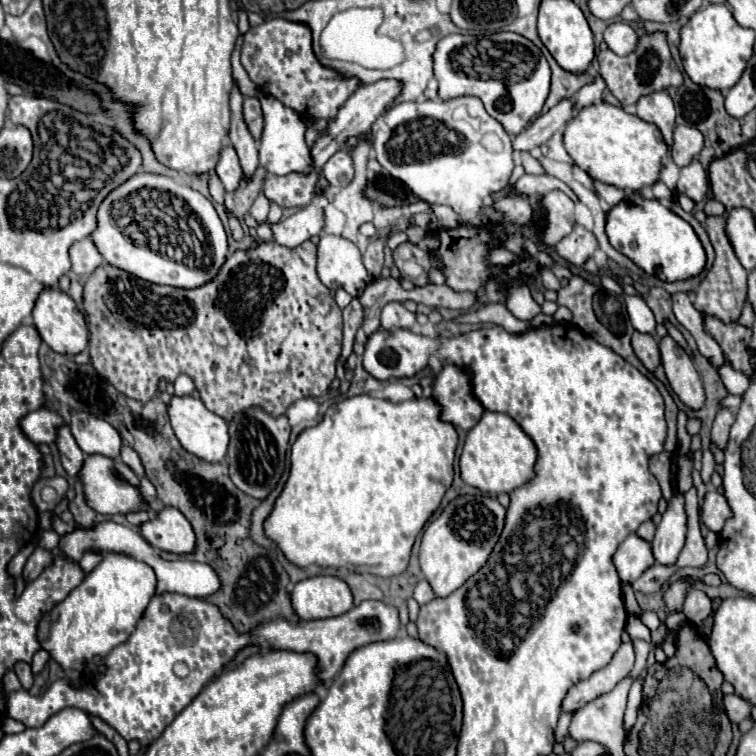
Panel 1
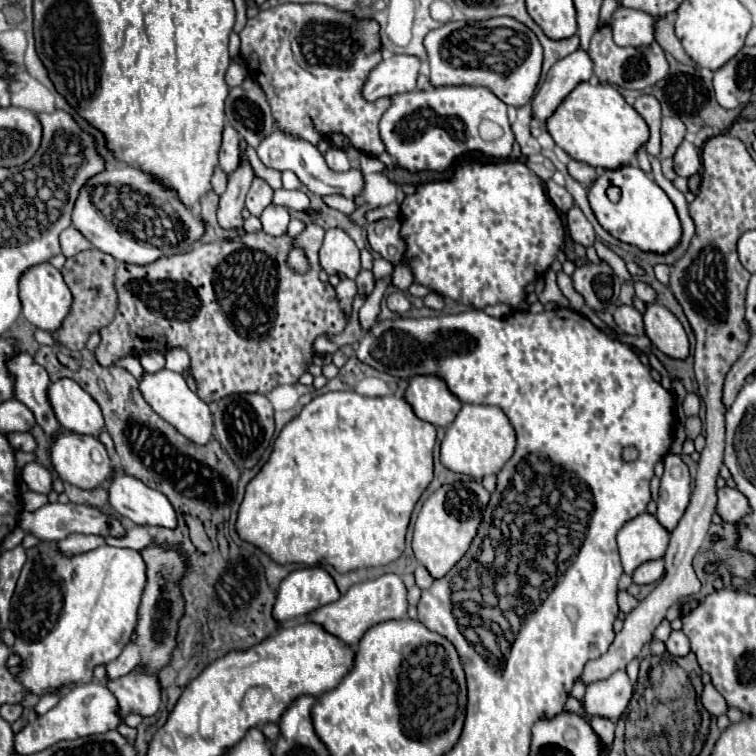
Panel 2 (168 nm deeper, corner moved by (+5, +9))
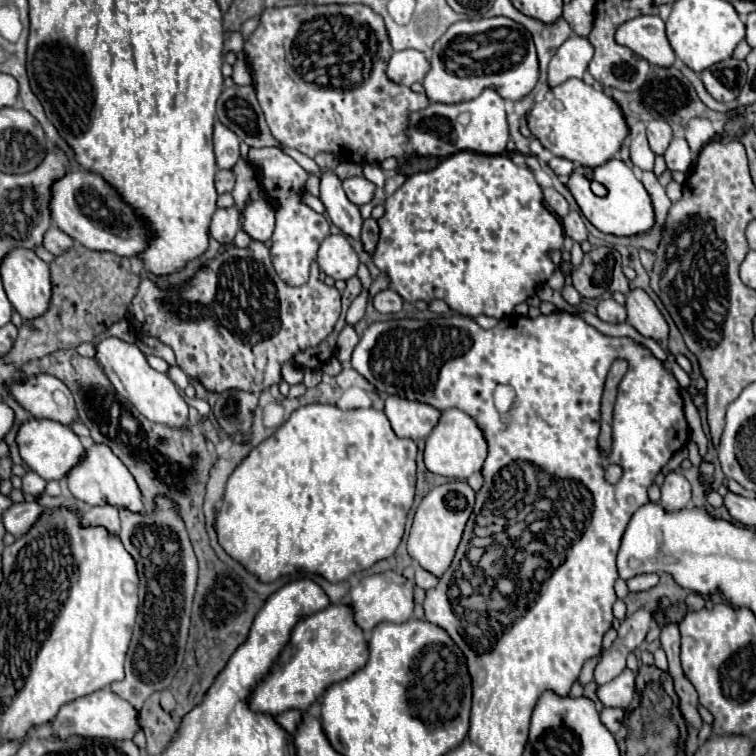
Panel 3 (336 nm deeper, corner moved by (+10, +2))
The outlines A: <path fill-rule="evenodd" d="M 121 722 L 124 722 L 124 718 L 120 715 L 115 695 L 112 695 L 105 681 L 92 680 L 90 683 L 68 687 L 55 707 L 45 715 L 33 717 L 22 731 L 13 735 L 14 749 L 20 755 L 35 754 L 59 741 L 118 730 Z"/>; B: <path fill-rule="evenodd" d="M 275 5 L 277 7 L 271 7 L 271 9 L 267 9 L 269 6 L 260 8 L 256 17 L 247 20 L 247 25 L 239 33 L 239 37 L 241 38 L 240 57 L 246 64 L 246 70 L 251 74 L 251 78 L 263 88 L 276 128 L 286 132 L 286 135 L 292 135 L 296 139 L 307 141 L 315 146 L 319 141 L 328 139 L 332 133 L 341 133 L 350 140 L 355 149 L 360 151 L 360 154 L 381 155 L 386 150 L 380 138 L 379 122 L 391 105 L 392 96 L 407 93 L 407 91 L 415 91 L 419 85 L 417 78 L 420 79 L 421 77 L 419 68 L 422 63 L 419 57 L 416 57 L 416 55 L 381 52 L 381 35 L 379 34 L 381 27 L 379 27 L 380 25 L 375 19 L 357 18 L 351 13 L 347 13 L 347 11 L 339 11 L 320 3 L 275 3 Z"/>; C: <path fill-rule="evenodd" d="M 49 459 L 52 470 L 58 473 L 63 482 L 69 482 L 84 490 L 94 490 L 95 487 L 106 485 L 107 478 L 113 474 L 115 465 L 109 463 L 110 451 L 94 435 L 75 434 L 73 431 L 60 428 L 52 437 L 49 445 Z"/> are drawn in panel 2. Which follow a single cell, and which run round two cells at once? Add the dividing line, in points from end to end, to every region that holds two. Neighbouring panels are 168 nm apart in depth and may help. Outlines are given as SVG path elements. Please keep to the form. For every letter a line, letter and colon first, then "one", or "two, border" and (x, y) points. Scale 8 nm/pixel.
A: one
B: two, border (385, 53), (366, 77), (361, 93), (368, 101), (391, 96)
C: one

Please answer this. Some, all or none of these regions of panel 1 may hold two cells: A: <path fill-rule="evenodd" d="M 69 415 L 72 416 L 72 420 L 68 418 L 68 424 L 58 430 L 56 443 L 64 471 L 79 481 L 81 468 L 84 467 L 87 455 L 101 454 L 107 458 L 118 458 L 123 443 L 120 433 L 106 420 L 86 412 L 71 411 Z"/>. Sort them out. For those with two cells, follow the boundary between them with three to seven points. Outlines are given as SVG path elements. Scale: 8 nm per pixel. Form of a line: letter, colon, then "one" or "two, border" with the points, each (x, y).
A: two, border (68, 424), (77, 446), (86, 455)

